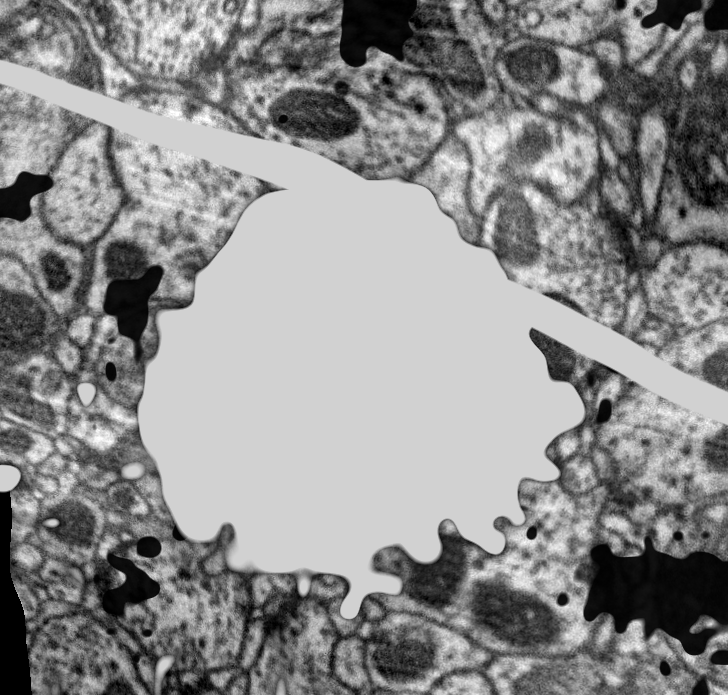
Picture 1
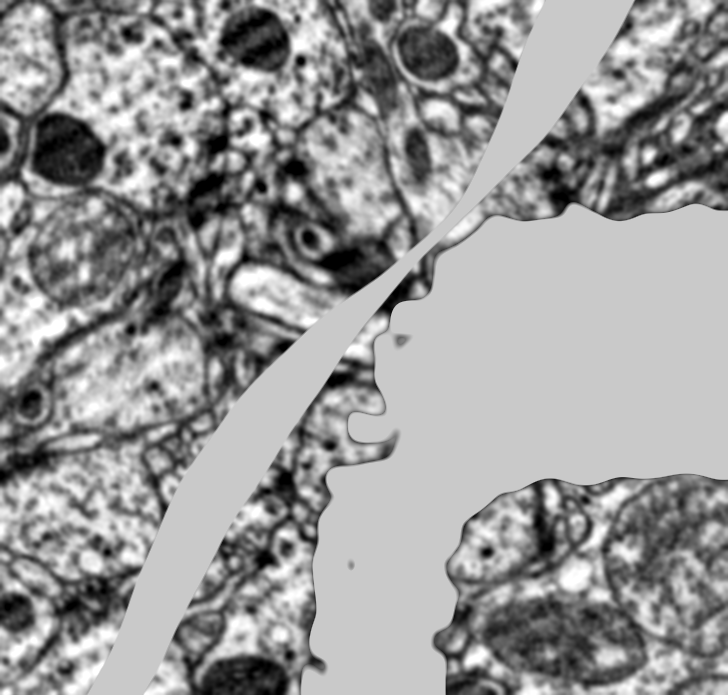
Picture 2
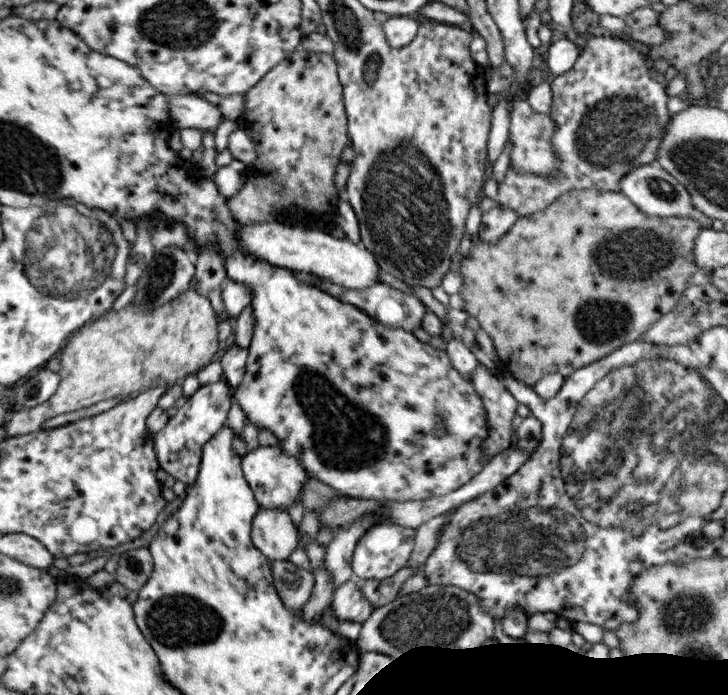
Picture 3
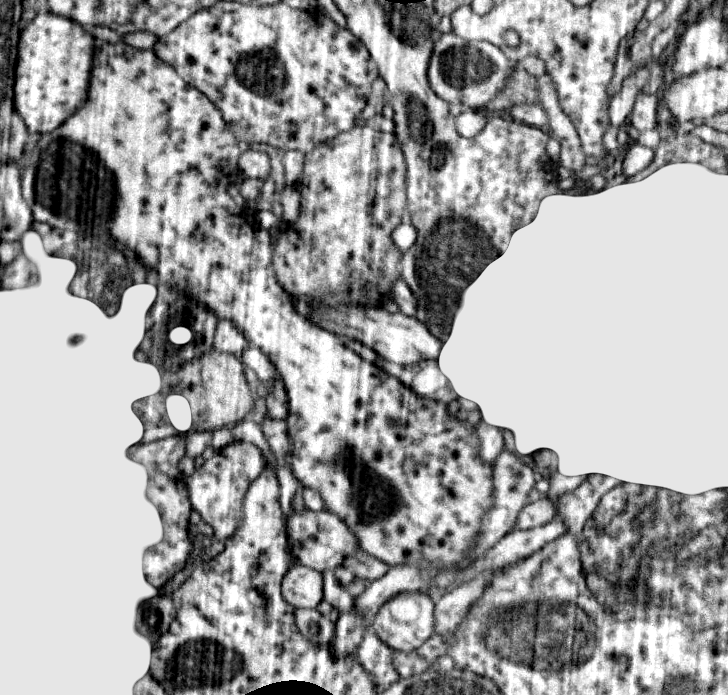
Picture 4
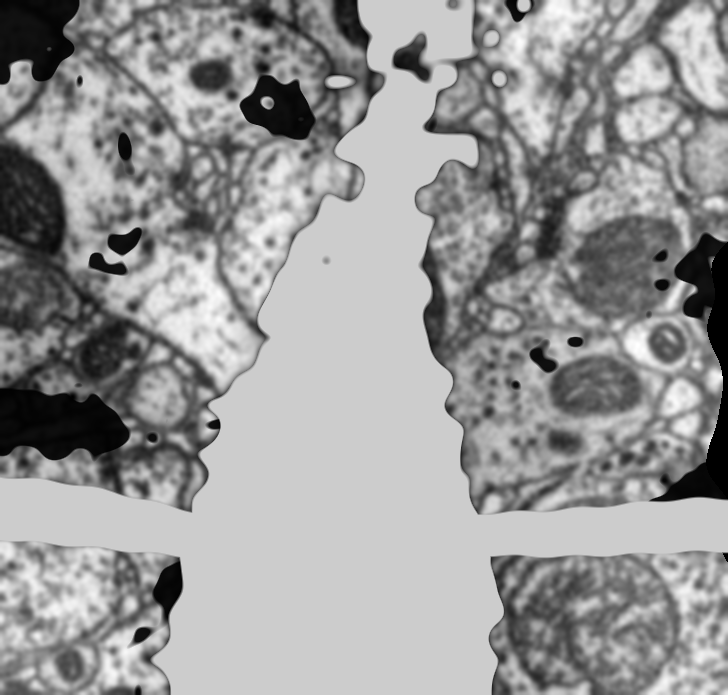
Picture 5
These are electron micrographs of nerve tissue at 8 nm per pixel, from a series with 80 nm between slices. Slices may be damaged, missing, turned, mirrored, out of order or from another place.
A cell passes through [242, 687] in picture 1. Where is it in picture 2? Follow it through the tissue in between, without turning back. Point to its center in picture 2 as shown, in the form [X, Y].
[197, 636]

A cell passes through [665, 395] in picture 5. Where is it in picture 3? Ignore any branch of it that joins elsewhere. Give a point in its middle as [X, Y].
[714, 249]

